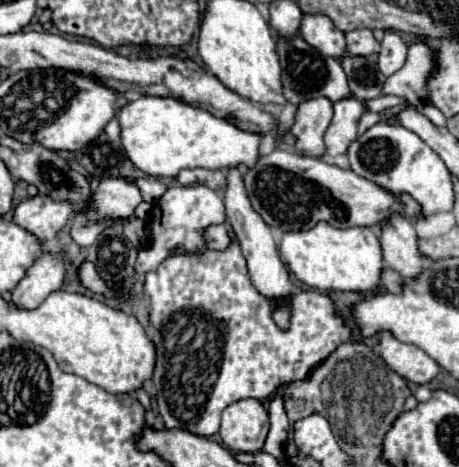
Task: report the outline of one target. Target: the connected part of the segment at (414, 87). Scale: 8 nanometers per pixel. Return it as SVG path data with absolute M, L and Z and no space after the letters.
M422 41L408 49L406 65L390 75L382 87L382 95L398 95L410 105L426 103L426 77L434 71L434 53Z

